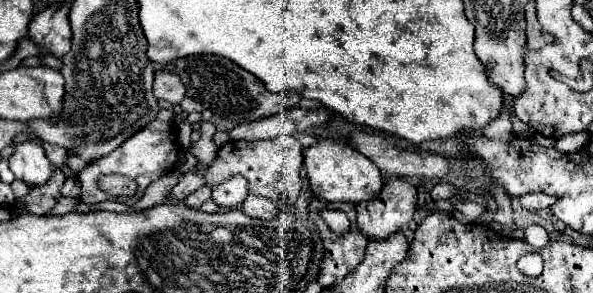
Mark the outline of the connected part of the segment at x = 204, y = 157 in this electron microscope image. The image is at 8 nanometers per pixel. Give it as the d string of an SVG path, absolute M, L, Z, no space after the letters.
M211 122L200 123L201 137L197 143L188 149L199 162L211 164L217 156L219 148L213 142L213 135L216 132L215 126Z

